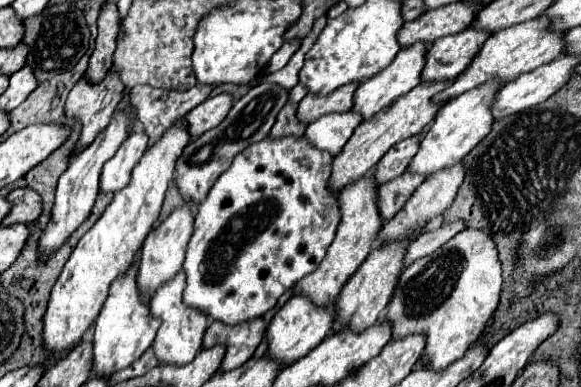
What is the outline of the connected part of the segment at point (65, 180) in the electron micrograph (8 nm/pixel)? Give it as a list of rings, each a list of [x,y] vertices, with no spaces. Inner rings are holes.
[[[134,110],[116,112],[114,118],[110,120],[108,128],[104,128],[94,142],[88,148],[84,148],[82,152],[78,152],[70,158],[66,172],[58,180],[56,200],[54,200],[54,206],[52,206],[50,220],[48,220],[42,236],[38,240],[38,252],[44,260],[50,258],[70,238],[70,234],[88,218],[88,214],[94,206],[94,200],[98,196],[98,182],[100,182],[102,166],[104,166],[104,162],[108,162],[116,154],[120,144],[126,140],[126,122],[130,122],[130,114],[134,114]]]

